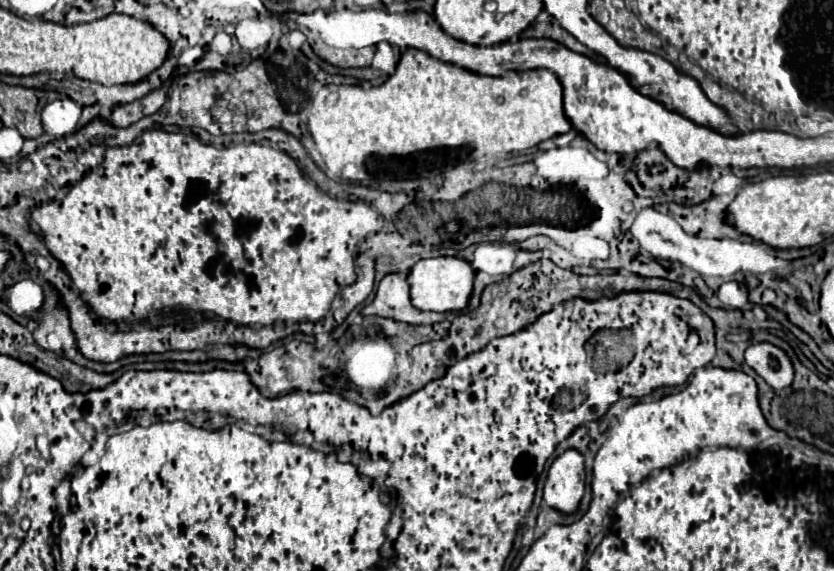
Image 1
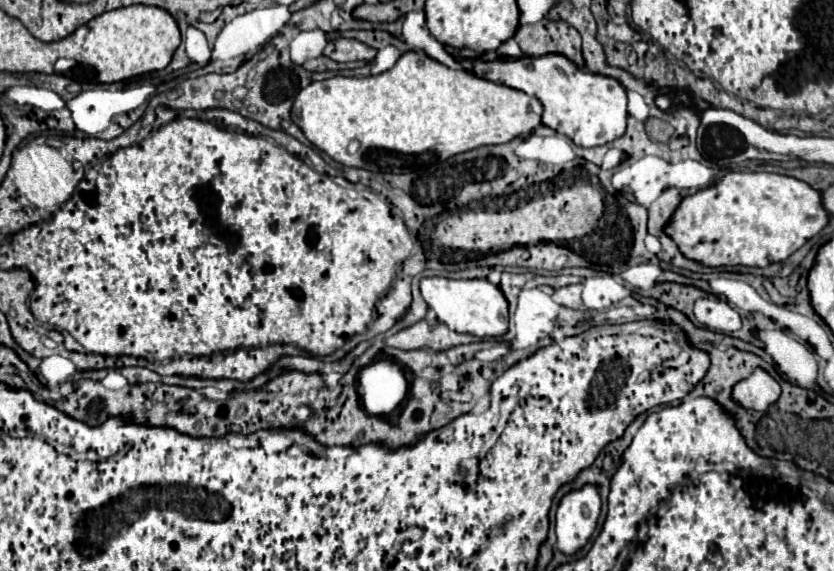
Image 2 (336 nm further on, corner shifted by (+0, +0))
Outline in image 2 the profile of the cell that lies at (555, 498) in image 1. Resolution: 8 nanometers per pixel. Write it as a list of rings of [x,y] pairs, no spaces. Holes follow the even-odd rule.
[[[584,484],[562,496],[556,510],[556,536],[558,550],[574,554],[594,534],[600,516],[600,494],[596,486]]]

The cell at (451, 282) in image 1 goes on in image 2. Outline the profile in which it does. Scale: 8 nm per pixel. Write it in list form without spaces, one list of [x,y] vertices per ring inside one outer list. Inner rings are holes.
[[[432,276],[420,280],[420,292],[428,308],[436,312],[436,318],[454,332],[490,338],[502,336],[508,330],[508,302],[500,288],[488,280],[450,280]]]

